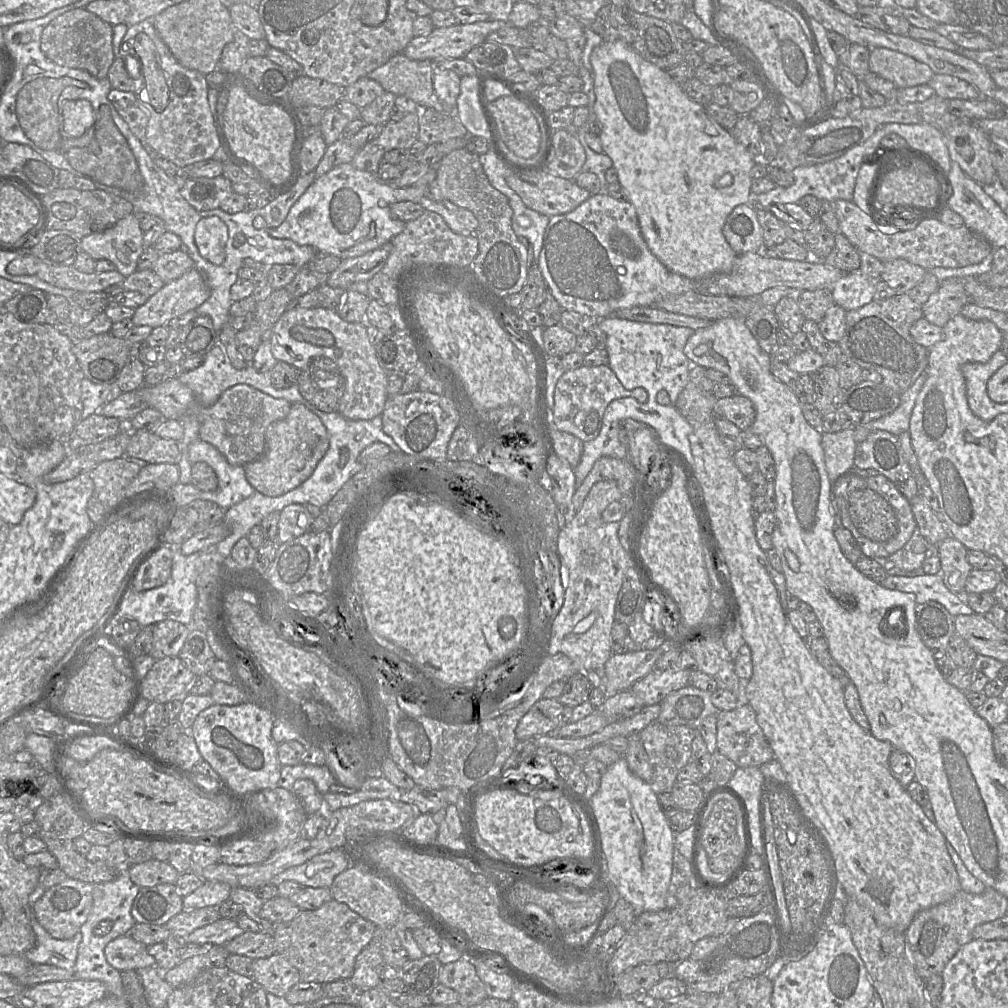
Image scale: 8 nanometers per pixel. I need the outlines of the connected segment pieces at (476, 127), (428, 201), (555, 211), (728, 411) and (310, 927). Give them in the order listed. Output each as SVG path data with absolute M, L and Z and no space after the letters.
M478 76L460 78L460 93L457 98L455 115L470 136L482 137L489 143L489 130L479 101L480 86Z
M423 196L420 199L420 204L424 210L439 214L455 233L473 235L478 227L478 221L472 212L450 201L434 201L429 196Z
M507 169L506 182L527 208L547 217L567 214L591 195L573 180L543 170L514 172Z
M738 393L730 397L716 399L713 412L715 417L732 422L742 431L751 427L756 416L752 401Z
M334 899L315 910L300 910L292 920L292 942L286 954L298 970L302 982L327 984L339 979L350 979L358 954L371 941L376 925L351 910L346 904Z

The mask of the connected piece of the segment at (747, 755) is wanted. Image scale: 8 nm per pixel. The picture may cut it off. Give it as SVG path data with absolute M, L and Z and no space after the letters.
M741 703L730 711L719 711L716 719L717 750L738 768L760 767L774 759L773 750L756 721L753 708L748 703Z

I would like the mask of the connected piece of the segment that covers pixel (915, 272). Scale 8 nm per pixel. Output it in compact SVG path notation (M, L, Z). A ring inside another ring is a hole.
M895 259L883 263L880 279L895 290L896 294L907 293L918 285L927 270L905 259Z

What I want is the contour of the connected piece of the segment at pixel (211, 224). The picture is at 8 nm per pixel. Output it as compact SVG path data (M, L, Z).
M219 217L200 220L195 229L195 243L200 256L214 265L225 260L225 248L228 241L228 227Z

